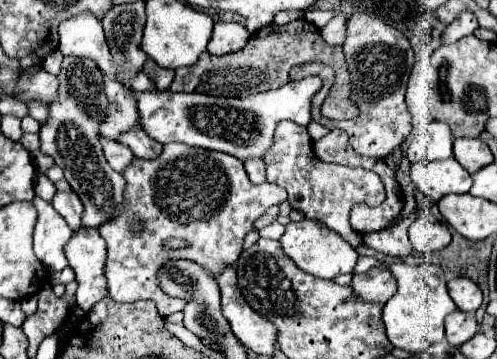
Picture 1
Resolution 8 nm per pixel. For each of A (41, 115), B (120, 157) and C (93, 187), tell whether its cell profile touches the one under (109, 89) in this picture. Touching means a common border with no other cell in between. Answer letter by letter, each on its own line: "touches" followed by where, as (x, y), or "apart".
A: apart
B: touches (107, 137)
C: touches (106, 104)

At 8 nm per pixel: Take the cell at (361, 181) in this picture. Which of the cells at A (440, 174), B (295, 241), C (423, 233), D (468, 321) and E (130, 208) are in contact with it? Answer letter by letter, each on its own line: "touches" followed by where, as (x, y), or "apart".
A: apart
B: touches (332, 230)
C: apart
D: apart
E: touches (279, 186)

